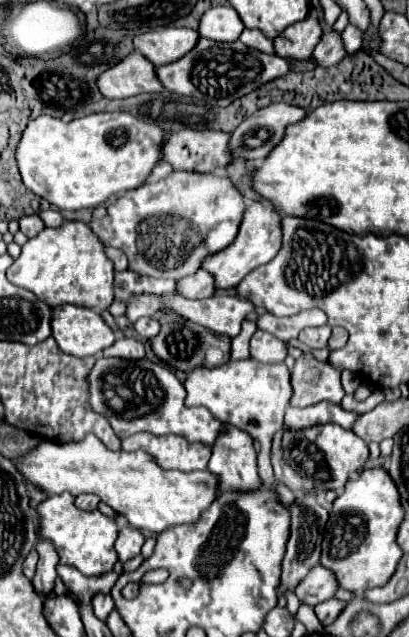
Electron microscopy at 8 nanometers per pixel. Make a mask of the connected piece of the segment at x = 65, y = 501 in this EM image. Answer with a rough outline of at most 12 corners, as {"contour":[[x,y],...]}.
{"contour":[[67,492],[39,504],[39,536],[85,576],[113,570],[119,526]]}

